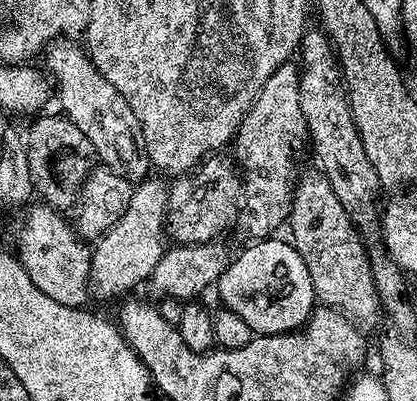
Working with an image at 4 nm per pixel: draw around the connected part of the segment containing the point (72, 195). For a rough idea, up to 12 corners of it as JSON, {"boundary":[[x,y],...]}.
{"boundary":[[37,115],[26,132],[35,195],[77,203],[97,163],[67,116]]}

